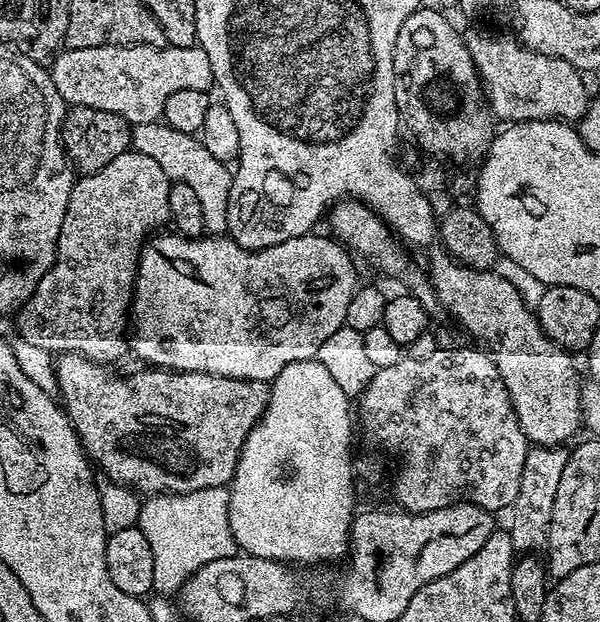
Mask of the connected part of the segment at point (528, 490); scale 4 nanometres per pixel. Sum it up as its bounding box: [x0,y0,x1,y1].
[509,447,568,554]

